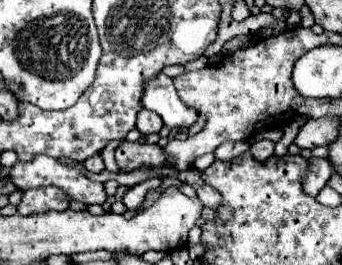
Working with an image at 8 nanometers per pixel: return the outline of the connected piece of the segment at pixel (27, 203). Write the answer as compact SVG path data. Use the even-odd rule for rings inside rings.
M53 186L37 188L37 190L25 190L23 200L17 206L19 214L29 216L29 214L45 214L49 210L67 210L71 204L71 198L63 198L61 190Z

